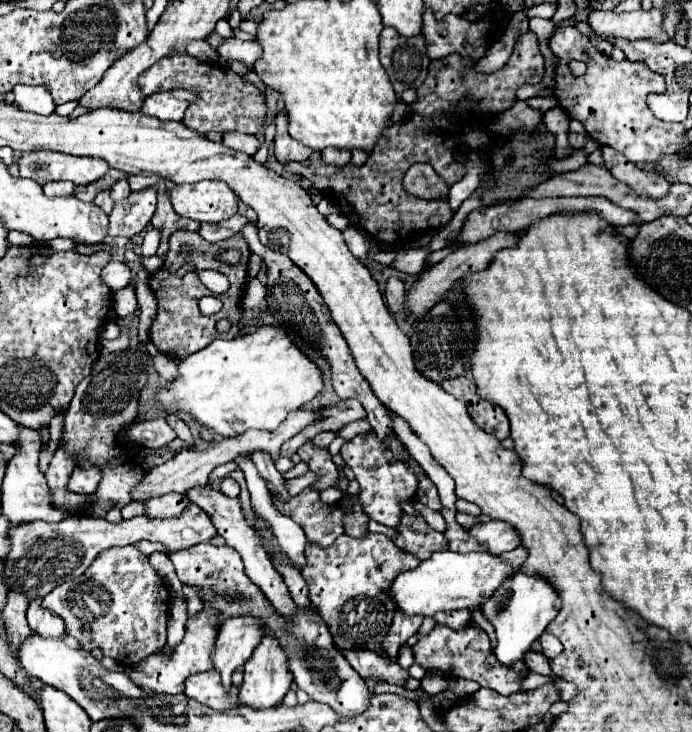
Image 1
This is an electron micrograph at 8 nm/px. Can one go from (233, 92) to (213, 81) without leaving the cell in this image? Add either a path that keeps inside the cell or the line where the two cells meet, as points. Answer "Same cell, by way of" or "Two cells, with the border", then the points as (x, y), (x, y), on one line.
Same cell, by way of (221, 89)

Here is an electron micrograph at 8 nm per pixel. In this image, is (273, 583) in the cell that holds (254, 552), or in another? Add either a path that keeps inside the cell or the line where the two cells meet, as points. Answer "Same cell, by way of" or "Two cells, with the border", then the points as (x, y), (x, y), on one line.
Same cell, by way of (275, 582)

